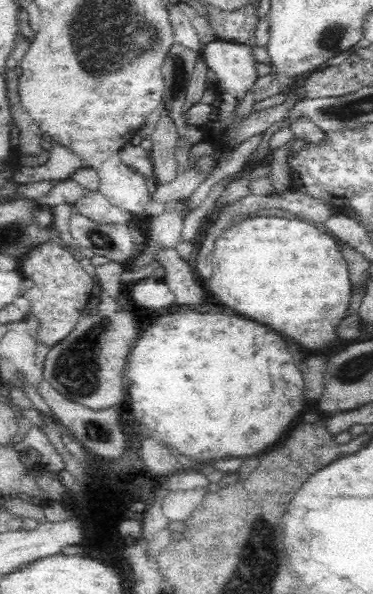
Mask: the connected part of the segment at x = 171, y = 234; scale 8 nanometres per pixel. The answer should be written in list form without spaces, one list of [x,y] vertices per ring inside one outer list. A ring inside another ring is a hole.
[[[184,198],[167,201],[164,211],[147,217],[150,233],[146,237],[146,246],[142,253],[130,263],[130,271],[139,271],[150,265],[155,259],[158,248],[176,247],[182,240],[182,221],[184,221]]]

